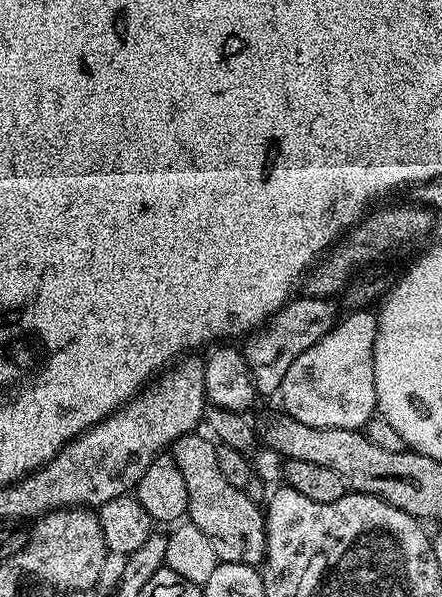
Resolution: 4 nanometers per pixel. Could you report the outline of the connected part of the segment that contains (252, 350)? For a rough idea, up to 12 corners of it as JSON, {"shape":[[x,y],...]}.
{"shape":[[296,296],[246,342],[256,394],[335,329],[330,297]]}

